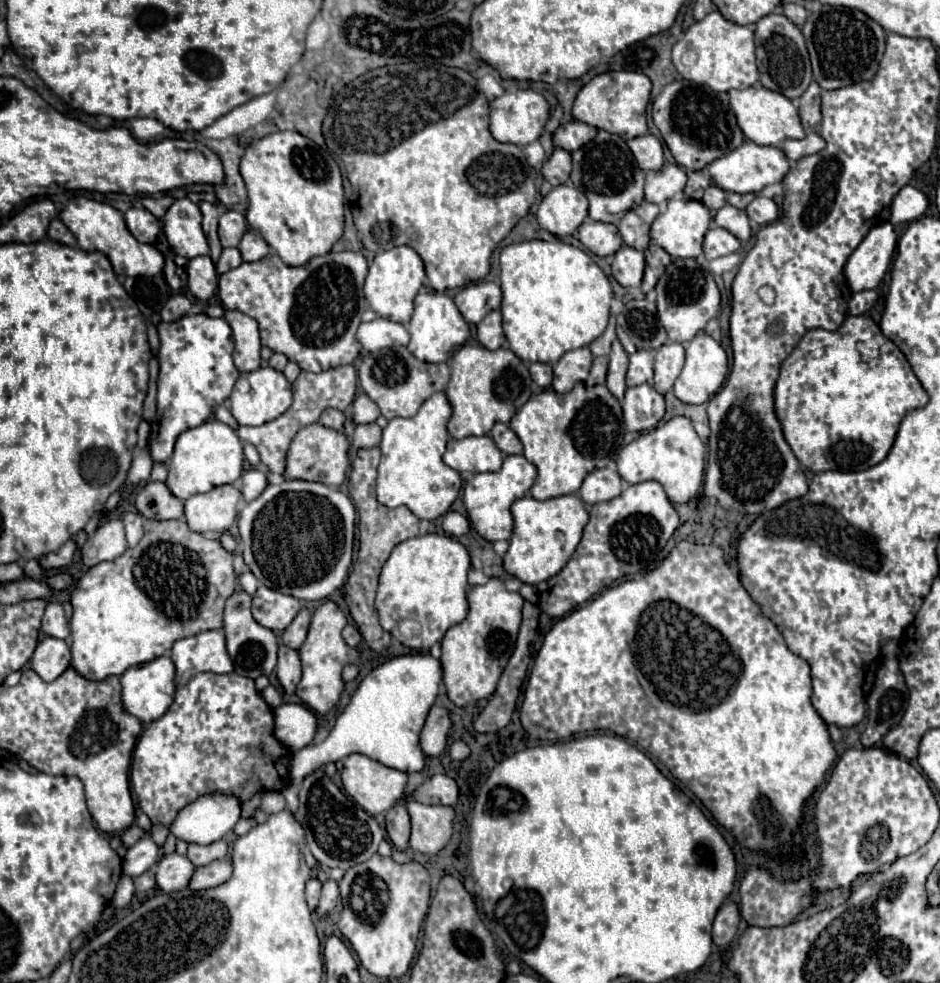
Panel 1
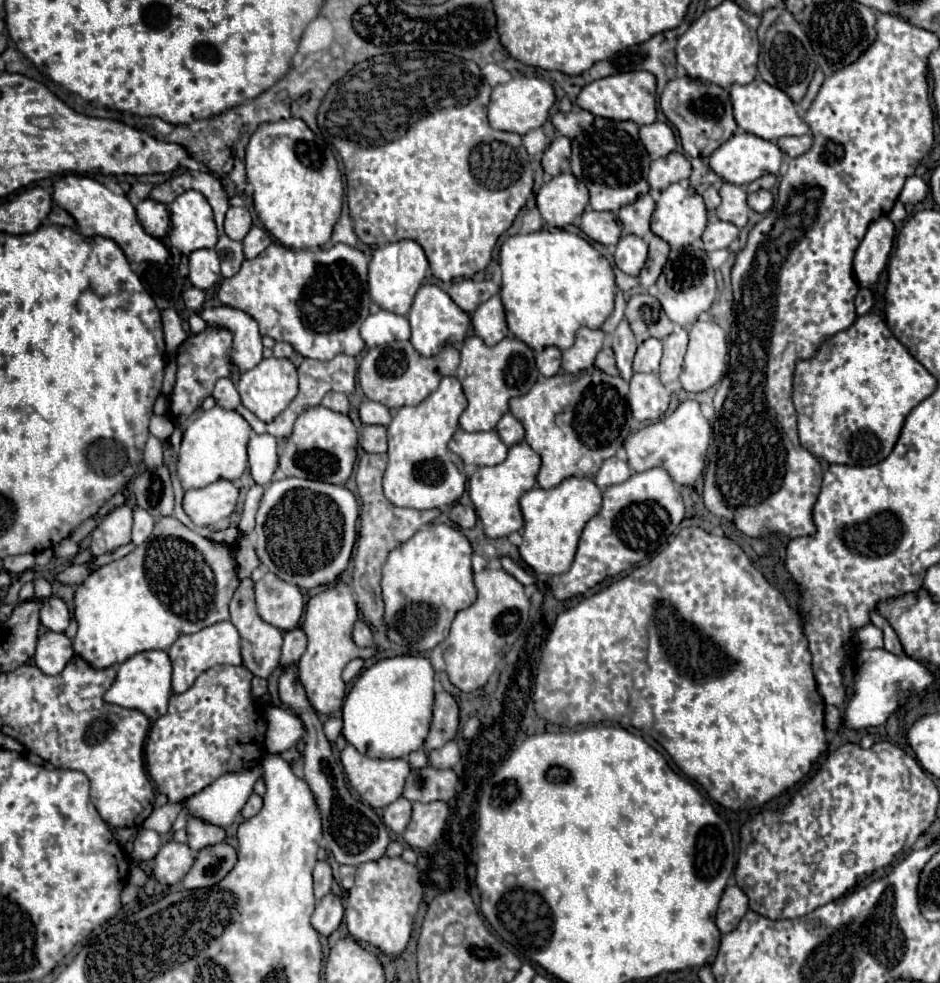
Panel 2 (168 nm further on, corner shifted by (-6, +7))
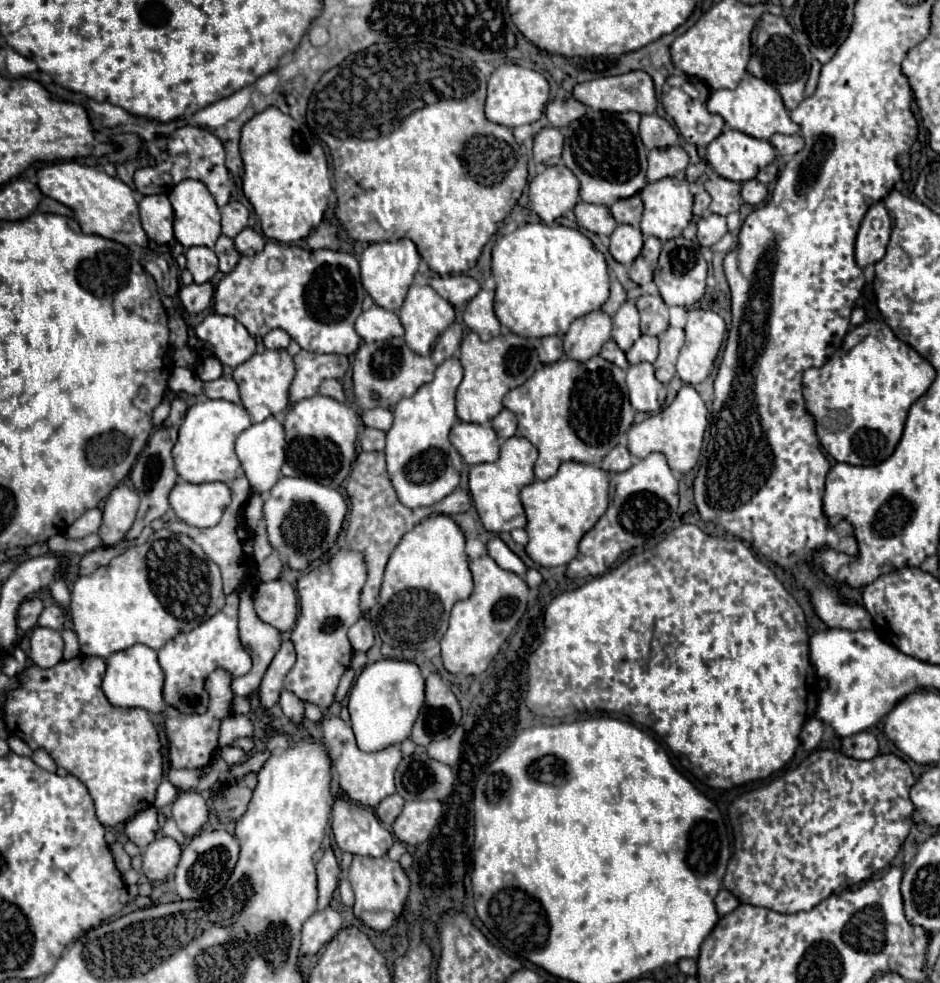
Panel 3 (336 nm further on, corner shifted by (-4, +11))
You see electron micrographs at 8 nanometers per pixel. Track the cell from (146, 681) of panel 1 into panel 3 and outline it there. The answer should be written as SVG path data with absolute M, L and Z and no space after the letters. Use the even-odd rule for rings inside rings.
M136 644L136 646L130 646L130 648L110 656L106 660L106 664L108 664L108 668L106 668L106 676L102 680L102 692L106 694L106 698L112 706L144 708L150 714L162 714L162 710L166 706L164 696L162 696L164 672L162 672L162 666L158 664L156 650L152 650L144 644Z

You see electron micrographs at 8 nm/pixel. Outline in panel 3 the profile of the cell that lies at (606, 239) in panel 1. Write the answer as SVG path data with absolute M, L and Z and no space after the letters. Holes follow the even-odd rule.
M580 202L574 208L576 220L582 228L596 232L596 234L606 234L610 236L616 230L616 220L610 216L610 210L606 206L596 206L596 204L586 204Z

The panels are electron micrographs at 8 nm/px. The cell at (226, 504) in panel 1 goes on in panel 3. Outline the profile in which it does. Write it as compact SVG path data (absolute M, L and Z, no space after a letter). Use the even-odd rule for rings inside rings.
M178 482L170 492L170 504L182 522L210 528L218 524L224 508L230 504L230 488L224 482Z

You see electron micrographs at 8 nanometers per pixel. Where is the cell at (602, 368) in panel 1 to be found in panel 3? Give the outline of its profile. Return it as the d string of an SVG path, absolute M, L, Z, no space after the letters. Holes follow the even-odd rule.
M608 340L608 342L602 346L600 356L602 356L604 360L608 360L608 362L616 364L616 366L618 366L618 368L622 368L622 370L626 370L626 368L630 366L630 364L628 364L628 360L626 360L626 356L624 356L624 352L616 346L616 342L614 342L614 340Z

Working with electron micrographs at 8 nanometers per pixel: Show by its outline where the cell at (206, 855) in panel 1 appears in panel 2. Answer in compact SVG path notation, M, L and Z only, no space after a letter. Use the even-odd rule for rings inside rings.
M196 816L188 818L186 832L188 832L188 846L194 852L224 840L224 828L220 828L216 824L208 824L208 822L204 822L202 818L196 818Z

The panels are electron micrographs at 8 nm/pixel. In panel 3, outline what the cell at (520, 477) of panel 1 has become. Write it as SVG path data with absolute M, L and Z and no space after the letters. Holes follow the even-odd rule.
M522 436L508 438L500 448L500 458L492 464L476 464L470 468L470 496L478 516L488 532L510 532L526 526L526 514L520 502L520 490L534 482L534 462L538 450Z

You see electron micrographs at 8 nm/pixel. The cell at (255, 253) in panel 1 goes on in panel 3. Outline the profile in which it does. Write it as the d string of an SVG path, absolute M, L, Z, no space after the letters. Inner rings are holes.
M244 228L236 238L234 238L236 250L242 256L254 256L264 248L264 238L254 230L254 228Z

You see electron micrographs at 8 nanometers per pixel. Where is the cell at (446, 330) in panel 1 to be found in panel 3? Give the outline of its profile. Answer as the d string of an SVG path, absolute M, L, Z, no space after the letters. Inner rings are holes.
M410 286L400 310L400 320L410 350L426 356L434 340L456 320L456 310L448 300L438 296L432 286Z

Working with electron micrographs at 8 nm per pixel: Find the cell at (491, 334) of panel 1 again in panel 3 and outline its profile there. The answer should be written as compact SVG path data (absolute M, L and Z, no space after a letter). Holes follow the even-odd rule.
M480 290L464 310L464 324L480 336L482 342L492 340L500 334L500 322L494 314L494 292Z

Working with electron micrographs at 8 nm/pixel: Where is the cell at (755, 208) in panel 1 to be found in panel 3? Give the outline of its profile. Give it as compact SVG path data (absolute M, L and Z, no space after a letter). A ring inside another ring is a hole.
M748 180L742 184L742 198L746 204L752 204L752 206L760 206L768 196L768 190L762 182L758 180Z

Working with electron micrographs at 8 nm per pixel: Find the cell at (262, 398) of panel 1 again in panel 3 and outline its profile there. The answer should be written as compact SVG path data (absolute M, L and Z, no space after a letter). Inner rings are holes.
M266 350L262 354L254 354L234 370L234 380L240 388L242 404L256 422L262 422L270 416L280 416L288 408L288 388L292 384L292 378L294 362L286 350Z

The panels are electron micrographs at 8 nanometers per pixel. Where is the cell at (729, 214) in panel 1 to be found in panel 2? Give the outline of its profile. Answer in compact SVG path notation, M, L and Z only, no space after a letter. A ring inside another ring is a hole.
M724 182L720 186L720 206L716 208L716 216L720 220L726 220L726 222L732 222L736 224L738 228L746 226L748 222L748 204L746 204L746 190L740 188L740 186L734 186L734 184L728 184Z

